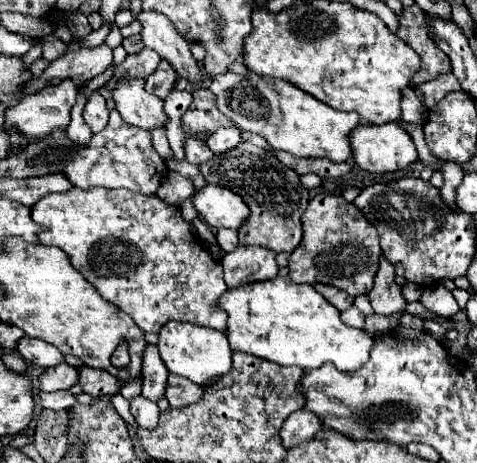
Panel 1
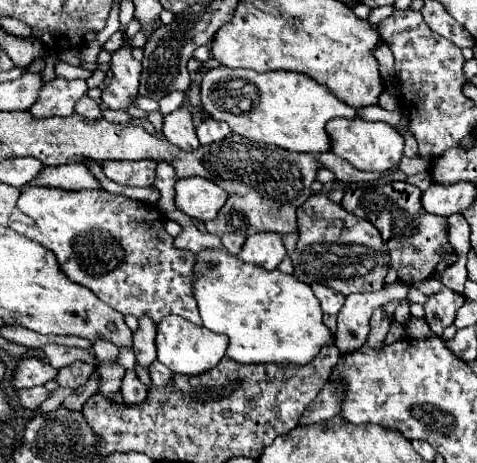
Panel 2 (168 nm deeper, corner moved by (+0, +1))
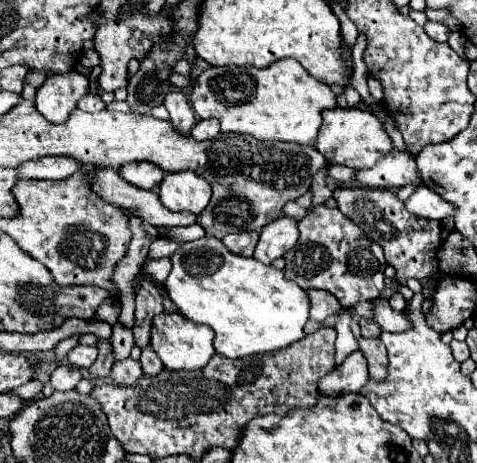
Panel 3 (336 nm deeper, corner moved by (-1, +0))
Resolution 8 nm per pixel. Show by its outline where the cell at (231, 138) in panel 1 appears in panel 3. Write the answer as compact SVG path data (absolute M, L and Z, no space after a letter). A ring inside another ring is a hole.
M202 119L194 125L192 129L192 137L196 141L204 141L204 139L214 139L220 133L220 125L214 119Z

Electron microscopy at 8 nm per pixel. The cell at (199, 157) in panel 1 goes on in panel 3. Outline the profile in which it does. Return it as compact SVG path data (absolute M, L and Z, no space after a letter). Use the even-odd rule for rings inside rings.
M178 91L168 93L166 99L164 99L164 107L170 113L172 127L178 133L182 133L184 137L188 137L190 131L192 131L192 127L196 125L196 115L194 115L194 109L190 107L186 95L184 93L178 93Z

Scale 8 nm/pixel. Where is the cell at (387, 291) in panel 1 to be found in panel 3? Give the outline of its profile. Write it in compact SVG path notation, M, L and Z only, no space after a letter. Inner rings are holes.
M360 337L360 351L364 353L366 361L368 361L368 371L370 377L374 379L382 379L386 377L386 365L388 365L388 357L386 357L386 347L382 343L380 337Z

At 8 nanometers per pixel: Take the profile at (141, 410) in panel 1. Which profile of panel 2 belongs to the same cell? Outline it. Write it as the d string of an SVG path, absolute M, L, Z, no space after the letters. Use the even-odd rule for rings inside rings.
M133 370L125 372L123 384L121 384L121 396L123 396L125 404L137 404L147 398L147 388L145 388L145 384L141 384L141 380L137 378L137 374Z

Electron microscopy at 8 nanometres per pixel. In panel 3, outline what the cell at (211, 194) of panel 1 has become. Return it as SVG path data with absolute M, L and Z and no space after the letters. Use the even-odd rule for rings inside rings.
M194 171L168 173L158 187L158 197L170 211L190 211L200 215L210 203L212 187Z

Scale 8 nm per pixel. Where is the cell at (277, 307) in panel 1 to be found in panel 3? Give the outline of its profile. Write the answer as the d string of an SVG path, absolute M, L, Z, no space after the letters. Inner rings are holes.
M216 237L184 243L172 255L172 271L164 283L184 317L214 329L214 349L228 359L282 351L306 337L304 325L310 317L306 291L286 279L284 271L230 253Z

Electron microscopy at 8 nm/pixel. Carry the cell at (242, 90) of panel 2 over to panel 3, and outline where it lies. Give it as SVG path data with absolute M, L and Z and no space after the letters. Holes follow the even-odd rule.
M276 61L270 67L208 67L204 69L192 89L192 109L200 119L218 119L226 133L248 133L266 141L288 141L298 145L314 145L322 109L338 107L332 89L306 73L294 61Z

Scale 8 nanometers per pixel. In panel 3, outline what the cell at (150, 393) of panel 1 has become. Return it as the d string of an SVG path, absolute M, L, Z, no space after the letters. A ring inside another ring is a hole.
M142 281L142 289L136 293L136 315L134 315L134 341L140 349L150 345L150 329L152 319L164 311L162 297L154 281Z

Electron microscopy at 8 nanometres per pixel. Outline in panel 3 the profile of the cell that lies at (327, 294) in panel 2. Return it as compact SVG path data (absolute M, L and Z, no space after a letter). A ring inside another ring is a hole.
M310 289L306 291L308 297L310 297L310 303L312 303L312 309L310 309L310 319L314 321L324 321L328 319L330 315L336 315L342 311L342 305L336 301L336 297L332 293L326 293L322 289Z

